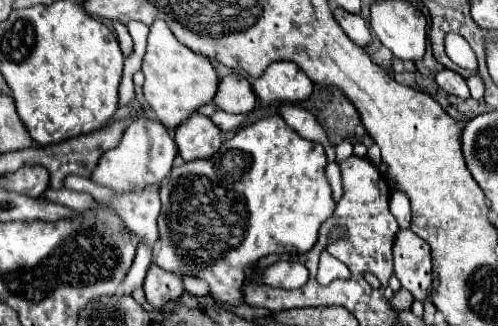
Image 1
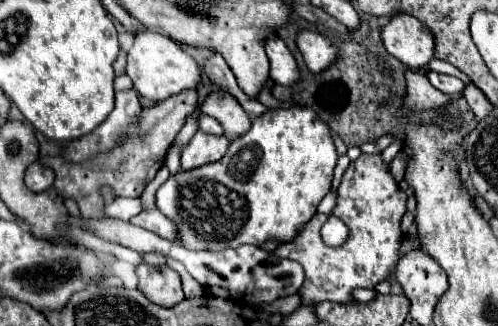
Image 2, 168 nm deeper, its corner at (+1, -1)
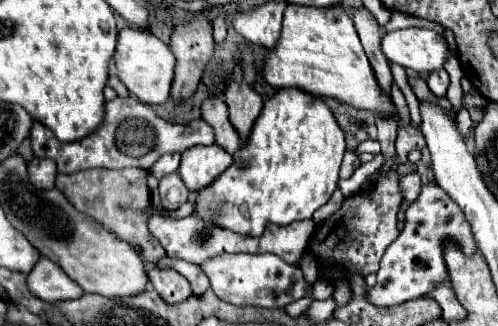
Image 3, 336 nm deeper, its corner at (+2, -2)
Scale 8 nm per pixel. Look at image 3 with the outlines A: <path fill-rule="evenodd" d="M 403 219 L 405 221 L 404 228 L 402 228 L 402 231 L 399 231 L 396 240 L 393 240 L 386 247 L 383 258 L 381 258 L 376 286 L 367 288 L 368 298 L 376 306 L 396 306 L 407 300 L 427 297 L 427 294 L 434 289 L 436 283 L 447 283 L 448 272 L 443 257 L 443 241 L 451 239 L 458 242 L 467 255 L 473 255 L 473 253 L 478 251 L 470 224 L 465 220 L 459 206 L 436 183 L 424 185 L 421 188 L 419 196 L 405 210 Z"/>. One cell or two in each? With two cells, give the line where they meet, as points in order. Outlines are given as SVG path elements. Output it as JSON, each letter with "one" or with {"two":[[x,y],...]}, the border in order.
{"A":"one"}

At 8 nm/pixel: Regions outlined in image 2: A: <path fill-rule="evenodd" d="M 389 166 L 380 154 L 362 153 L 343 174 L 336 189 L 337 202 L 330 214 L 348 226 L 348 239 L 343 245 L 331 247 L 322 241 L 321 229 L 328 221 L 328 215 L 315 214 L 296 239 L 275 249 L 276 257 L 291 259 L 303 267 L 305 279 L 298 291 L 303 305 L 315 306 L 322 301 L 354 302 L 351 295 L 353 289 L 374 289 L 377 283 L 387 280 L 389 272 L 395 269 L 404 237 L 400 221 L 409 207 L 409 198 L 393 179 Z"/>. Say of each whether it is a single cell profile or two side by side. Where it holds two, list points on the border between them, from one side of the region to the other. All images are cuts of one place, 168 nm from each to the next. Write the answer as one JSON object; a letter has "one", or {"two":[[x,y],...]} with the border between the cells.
{"A":"one"}

